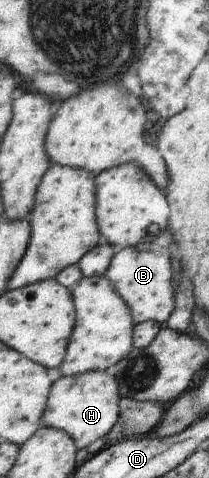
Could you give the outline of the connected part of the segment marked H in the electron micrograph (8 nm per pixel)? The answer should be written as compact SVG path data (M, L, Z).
M97 370L80 376L62 376L55 381L44 413L44 427L63 430L75 439L78 449L107 437L119 423L119 383L107 372Z

